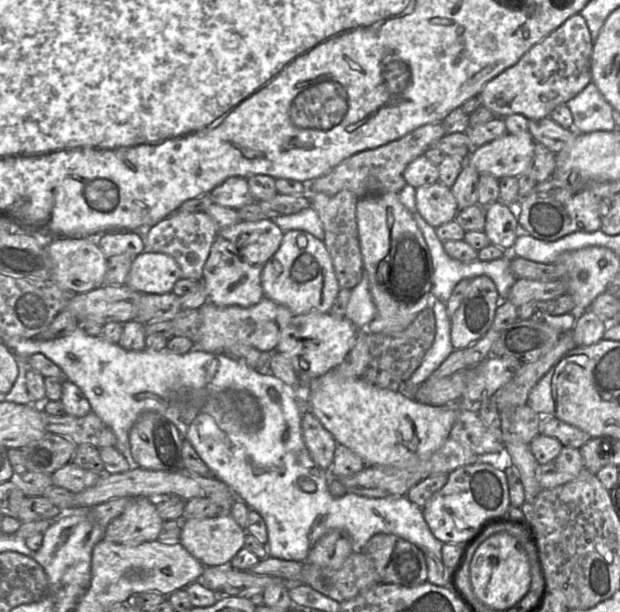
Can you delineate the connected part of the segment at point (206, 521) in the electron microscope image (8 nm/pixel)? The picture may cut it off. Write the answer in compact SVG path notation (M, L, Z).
M229 514L213 518L194 518L181 522L180 543L205 567L226 566L244 547L246 529L237 524Z

